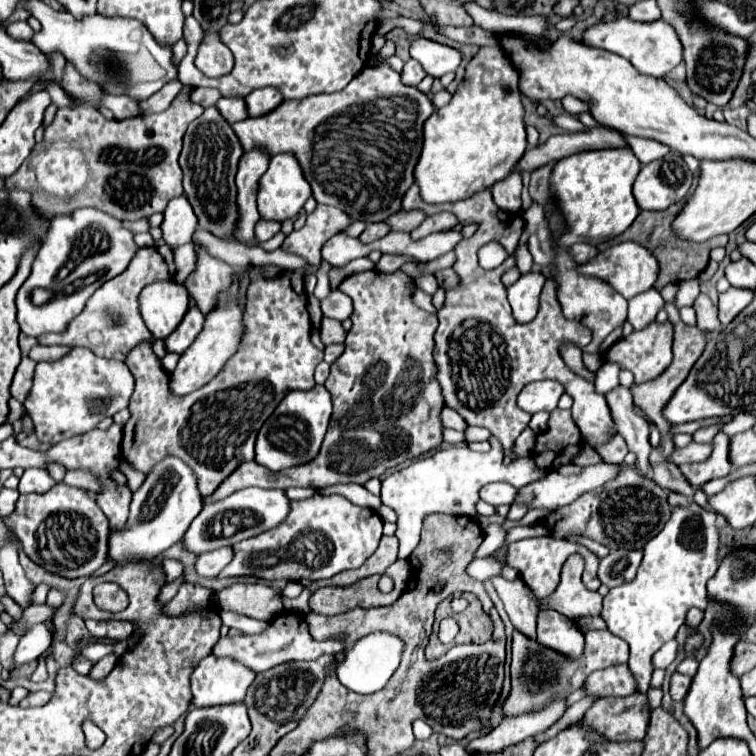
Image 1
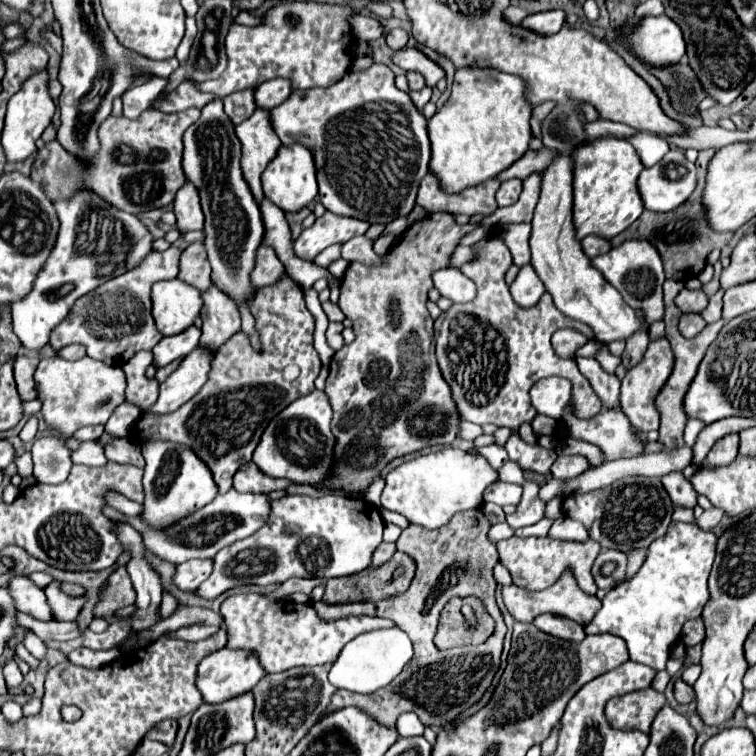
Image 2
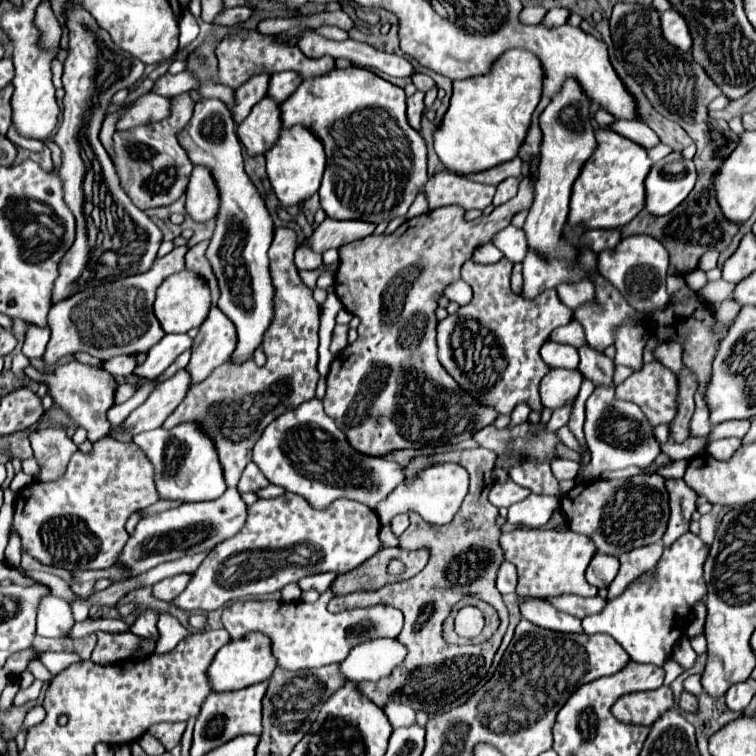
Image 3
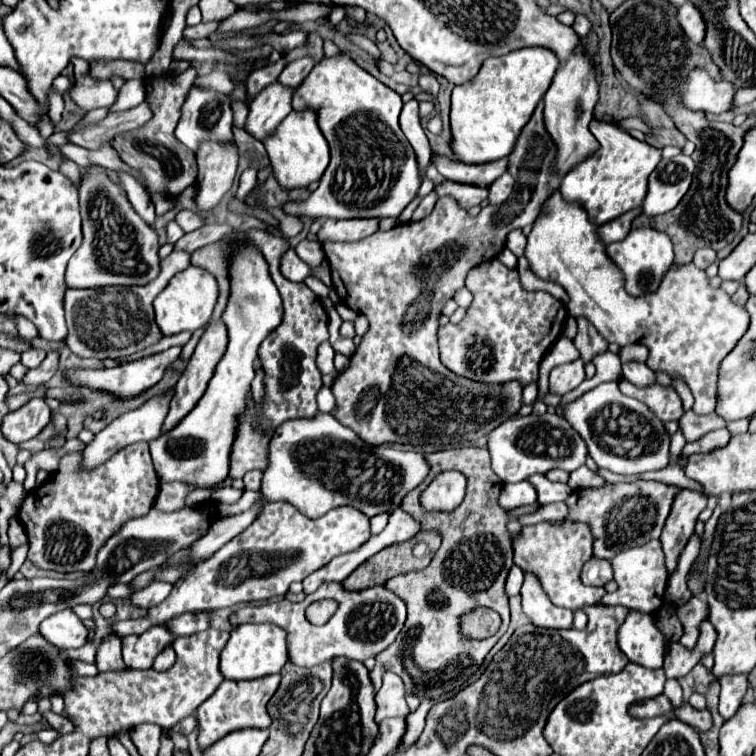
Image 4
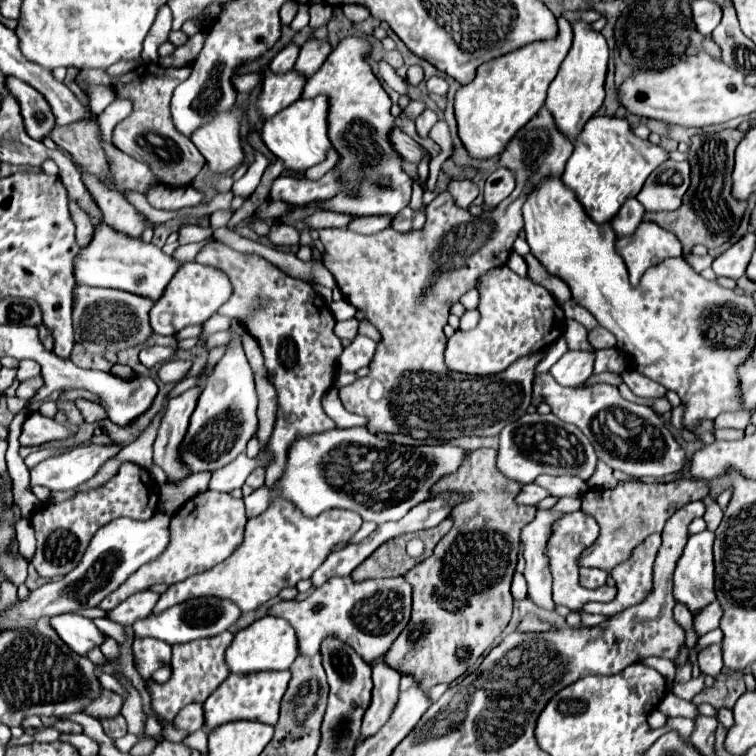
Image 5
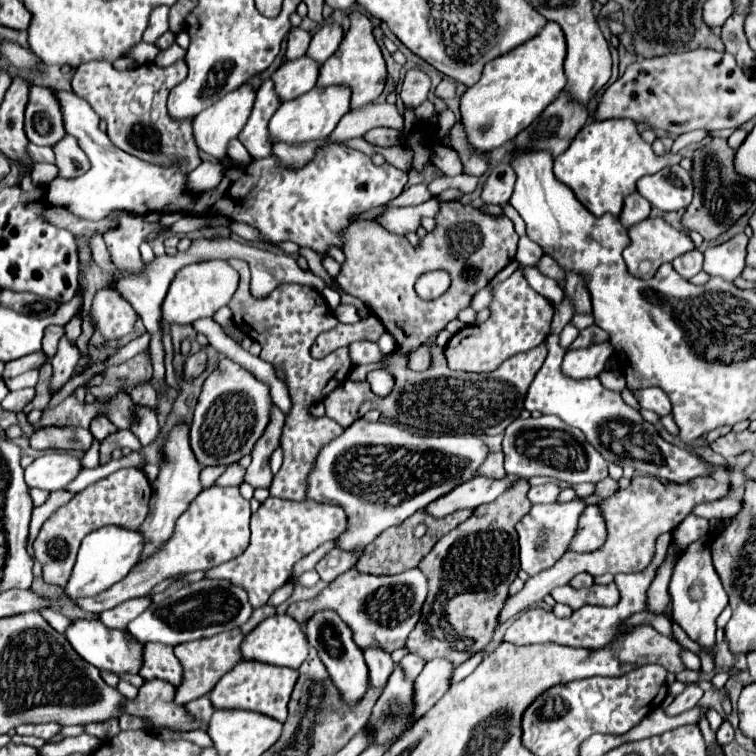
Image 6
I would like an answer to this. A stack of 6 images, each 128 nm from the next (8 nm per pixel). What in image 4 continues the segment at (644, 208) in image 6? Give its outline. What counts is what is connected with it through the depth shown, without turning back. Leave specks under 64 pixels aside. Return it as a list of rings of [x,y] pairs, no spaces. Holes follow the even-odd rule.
[[[638,206],[638,208],[630,210],[630,212],[626,212],[624,216],[618,216],[616,220],[612,220],[612,222],[608,222],[608,224],[602,224],[602,226],[598,228],[598,234],[600,234],[602,242],[604,242],[604,244],[612,244],[612,242],[624,240],[624,238],[628,236],[628,232],[630,232],[632,220],[634,220],[640,212],[642,212],[642,208]]]

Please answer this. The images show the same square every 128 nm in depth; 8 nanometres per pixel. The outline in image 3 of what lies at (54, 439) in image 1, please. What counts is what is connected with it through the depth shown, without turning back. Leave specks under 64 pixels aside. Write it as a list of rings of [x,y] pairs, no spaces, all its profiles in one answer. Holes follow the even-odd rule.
[[[68,362],[64,366],[58,366],[53,372],[46,371],[40,374],[38,370],[34,370],[29,365],[25,368],[25,375],[28,378],[34,378],[34,380],[42,380],[42,383],[47,385],[48,393],[54,398],[54,402],[62,410],[66,410],[78,426],[88,430],[90,442],[96,442],[108,434],[110,422],[106,420],[106,412],[114,404],[116,382],[104,368],[94,368],[94,366],[82,364],[82,362]]]

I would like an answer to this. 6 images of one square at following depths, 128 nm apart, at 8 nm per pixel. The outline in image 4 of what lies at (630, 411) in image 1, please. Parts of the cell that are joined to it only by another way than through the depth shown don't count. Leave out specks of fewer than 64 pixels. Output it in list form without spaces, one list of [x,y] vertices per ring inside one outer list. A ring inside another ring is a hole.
[[[578,316],[576,322],[578,322],[578,334],[574,338],[574,344],[576,344],[582,360],[590,362],[596,354],[600,354],[608,348],[608,342],[598,334],[598,330],[584,316]]]

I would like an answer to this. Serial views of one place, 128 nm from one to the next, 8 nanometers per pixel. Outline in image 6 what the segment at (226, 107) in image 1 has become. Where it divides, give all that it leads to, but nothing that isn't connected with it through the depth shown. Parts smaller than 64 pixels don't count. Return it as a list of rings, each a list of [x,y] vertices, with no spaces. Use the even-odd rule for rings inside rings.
[[[294,28],[288,36],[288,46],[286,46],[286,58],[288,60],[294,60],[294,58],[300,58],[306,54],[308,50],[308,44],[310,44],[312,36],[310,32],[302,30],[302,28]]]

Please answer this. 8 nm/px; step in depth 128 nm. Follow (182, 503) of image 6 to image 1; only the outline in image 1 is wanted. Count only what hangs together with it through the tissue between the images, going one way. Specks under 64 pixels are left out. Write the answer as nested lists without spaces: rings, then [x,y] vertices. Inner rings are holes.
[[[202,248],[196,250],[198,250],[198,268],[196,272],[192,272],[192,276],[188,276],[186,288],[194,298],[196,306],[200,308],[200,312],[208,316],[214,308],[218,308],[216,304],[220,304],[220,294],[232,286],[236,270],[226,262],[212,258],[206,250]]]

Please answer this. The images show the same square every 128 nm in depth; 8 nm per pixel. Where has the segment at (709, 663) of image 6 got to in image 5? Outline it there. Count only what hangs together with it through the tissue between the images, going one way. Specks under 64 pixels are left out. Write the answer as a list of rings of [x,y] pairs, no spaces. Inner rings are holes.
[[[707,529],[690,536],[674,570],[674,598],[684,604],[692,616],[716,600],[712,542],[714,532]],[[701,673],[698,678],[694,678],[685,684],[672,682],[669,690],[671,689],[678,697],[691,701],[705,687],[705,676],[704,673]]]

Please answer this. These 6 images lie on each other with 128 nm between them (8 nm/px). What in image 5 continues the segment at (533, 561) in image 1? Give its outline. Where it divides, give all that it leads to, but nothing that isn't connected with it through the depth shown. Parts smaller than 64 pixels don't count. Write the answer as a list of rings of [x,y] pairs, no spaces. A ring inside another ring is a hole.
[[[572,512],[566,514],[560,524],[556,524],[554,534],[552,534],[552,542],[548,542],[548,558],[552,564],[552,574],[554,574],[554,602],[562,604],[570,610],[580,610],[586,602],[610,602],[616,596],[616,588],[612,586],[600,586],[596,590],[586,590],[578,584],[578,556],[580,552],[584,552],[588,546],[594,544],[594,540],[598,538],[600,528],[596,524],[596,520],[592,516],[586,516],[584,512]]]

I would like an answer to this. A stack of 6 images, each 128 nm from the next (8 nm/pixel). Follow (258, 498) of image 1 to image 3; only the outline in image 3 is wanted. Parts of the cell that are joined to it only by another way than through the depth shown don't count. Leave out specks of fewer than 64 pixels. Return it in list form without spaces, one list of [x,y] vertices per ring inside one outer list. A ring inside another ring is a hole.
[[[228,488],[220,498],[210,502],[194,502],[194,504],[186,502],[180,508],[172,508],[142,518],[134,534],[124,544],[120,556],[116,558],[116,564],[124,566],[132,576],[148,572],[150,568],[162,562],[214,548],[222,540],[240,532],[244,520],[246,520],[246,504],[242,502],[237,488]]]

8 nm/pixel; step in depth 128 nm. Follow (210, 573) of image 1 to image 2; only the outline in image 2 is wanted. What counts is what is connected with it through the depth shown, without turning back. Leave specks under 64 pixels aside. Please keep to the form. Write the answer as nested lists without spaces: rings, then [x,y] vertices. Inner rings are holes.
[[[190,560],[176,566],[172,582],[184,592],[192,592],[208,578],[208,572],[212,572],[212,560]]]

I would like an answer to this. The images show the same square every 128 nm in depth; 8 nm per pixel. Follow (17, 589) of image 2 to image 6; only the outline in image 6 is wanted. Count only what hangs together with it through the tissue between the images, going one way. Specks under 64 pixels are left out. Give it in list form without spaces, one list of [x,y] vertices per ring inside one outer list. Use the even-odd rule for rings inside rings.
[[[76,620],[66,630],[66,638],[68,638],[70,646],[80,654],[80,658],[84,658],[88,664],[96,666],[98,670],[106,670],[116,676],[138,674],[144,664],[144,658],[142,658],[144,644],[140,644],[136,638],[132,638],[128,634],[128,630],[110,630],[100,620]]]

